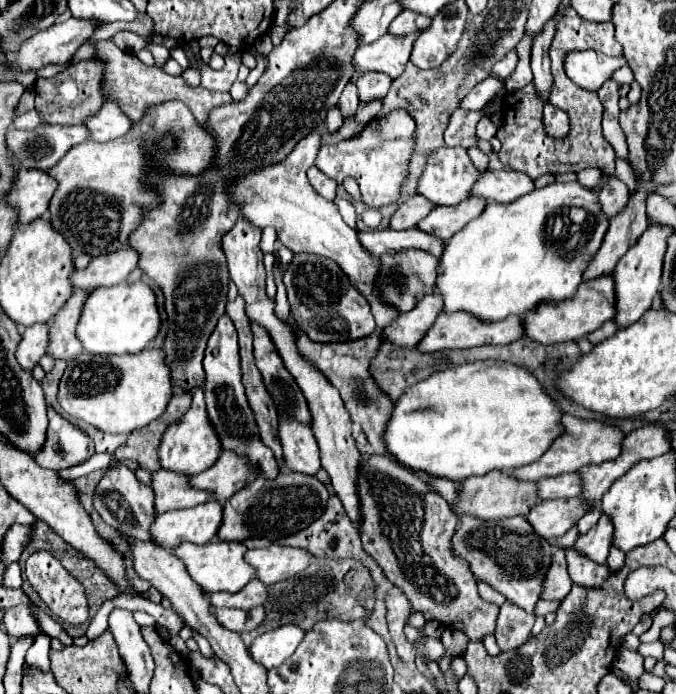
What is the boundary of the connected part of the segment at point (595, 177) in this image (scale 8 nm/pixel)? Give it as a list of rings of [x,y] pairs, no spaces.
[[[584,169],[578,173],[578,181],[588,187],[588,189],[594,189],[600,185],[600,179],[602,179],[602,171],[598,169]]]

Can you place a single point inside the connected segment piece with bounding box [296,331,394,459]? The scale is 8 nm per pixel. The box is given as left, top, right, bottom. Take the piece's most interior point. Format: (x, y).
(345, 365)

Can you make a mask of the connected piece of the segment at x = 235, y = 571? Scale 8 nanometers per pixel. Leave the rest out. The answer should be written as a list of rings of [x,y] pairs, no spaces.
[[[214,539],[212,543],[206,543],[206,545],[182,543],[182,545],[178,545],[178,547],[174,549],[174,555],[176,555],[178,559],[182,559],[182,563],[186,565],[188,573],[192,575],[192,579],[194,579],[206,593],[214,593],[214,591],[236,593],[236,591],[240,591],[240,589],[256,575],[256,571],[252,571],[252,567],[248,567],[248,563],[244,563],[244,551],[248,551],[244,543]]]

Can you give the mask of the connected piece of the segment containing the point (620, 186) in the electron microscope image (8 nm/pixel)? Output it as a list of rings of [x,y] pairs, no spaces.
[[[610,177],[608,179],[608,183],[604,183],[604,187],[600,189],[600,193],[598,193],[598,197],[600,197],[600,203],[602,203],[602,209],[604,209],[604,213],[608,215],[608,217],[612,217],[612,215],[616,215],[618,211],[622,211],[622,207],[626,205],[626,201],[628,201],[628,195],[630,195],[630,191],[628,191],[628,187],[626,187],[626,183],[622,183],[618,177]]]

